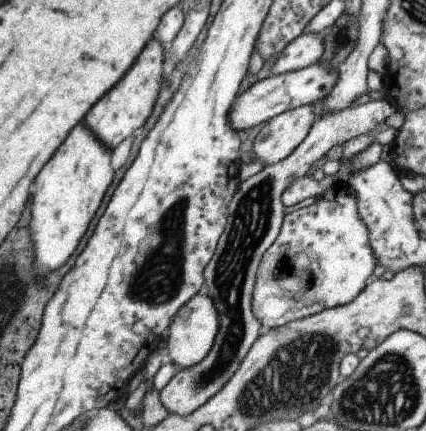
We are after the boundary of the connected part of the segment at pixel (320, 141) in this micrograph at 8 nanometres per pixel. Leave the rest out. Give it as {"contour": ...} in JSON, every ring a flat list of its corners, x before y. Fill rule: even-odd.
{"contour":[[370,100,366,104,349,106,333,115,320,116,306,140,284,161,267,166,239,186,230,203,229,220,225,233,205,270,207,292,213,296,221,314,221,332,209,356,192,367,180,369,176,376,160,389,160,396,169,414,189,415,216,396,237,373,248,351,263,333,257,314,253,310,253,294,257,283,257,270,266,251,278,240,283,228,284,191,299,178,304,178,319,165,332,146,342,146,347,140,366,135,382,124,396,108,386,100]]}

